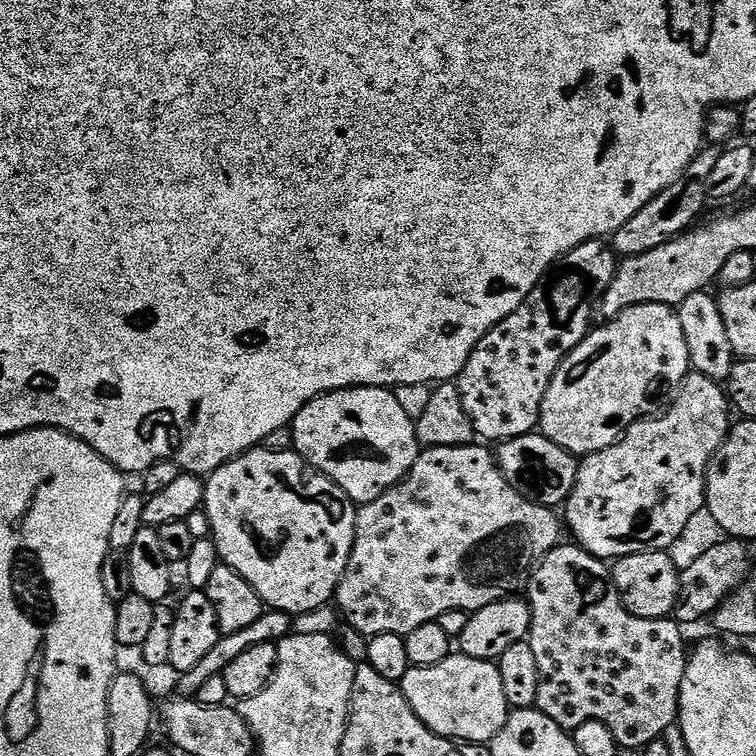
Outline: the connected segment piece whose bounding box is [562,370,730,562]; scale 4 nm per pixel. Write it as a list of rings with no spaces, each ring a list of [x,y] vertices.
[[[692,370],[680,383],[675,396],[676,405],[665,416],[636,421],[616,443],[601,452],[591,452],[579,461],[576,485],[568,495],[567,504],[563,505],[562,516],[567,531],[568,528],[572,531],[571,539],[602,561],[671,549],[671,544],[691,526],[692,519],[705,511],[708,463],[724,445],[730,431],[728,393],[717,381]]]

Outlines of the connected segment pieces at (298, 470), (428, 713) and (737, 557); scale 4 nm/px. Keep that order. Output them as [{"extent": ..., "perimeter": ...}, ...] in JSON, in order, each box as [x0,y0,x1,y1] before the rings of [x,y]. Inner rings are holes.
[{"extent":[203,446,357,617],"perimeter":[[[257,446],[251,452],[243,452],[240,456],[235,456],[232,460],[226,461],[217,472],[211,473],[207,477],[204,485],[203,511],[208,511],[208,524],[212,527],[210,537],[217,546],[219,559],[226,567],[234,569],[250,586],[254,586],[256,593],[269,609],[278,612],[287,612],[289,616],[296,617],[304,612],[318,610],[319,607],[327,605],[336,595],[336,588],[340,584],[342,574],[348,565],[348,559],[354,546],[356,537],[356,513],[357,505],[352,503],[352,499],[340,489],[330,477],[322,472],[317,472],[311,467],[307,460],[299,452],[275,452],[263,446]]]},{"extent":[398,654,510,745],"perimeter":[[[453,654],[438,666],[409,668],[398,683],[420,721],[447,740],[487,745],[506,726],[510,715],[506,693],[502,691],[502,674],[491,660]]]},{"extent":[675,538,752,625],"perimeter":[[[724,538],[721,544],[712,544],[701,556],[696,556],[680,573],[680,589],[676,603],[675,619],[681,625],[696,624],[713,615],[716,609],[747,580],[752,568],[752,552],[747,543],[735,538]]]}]

